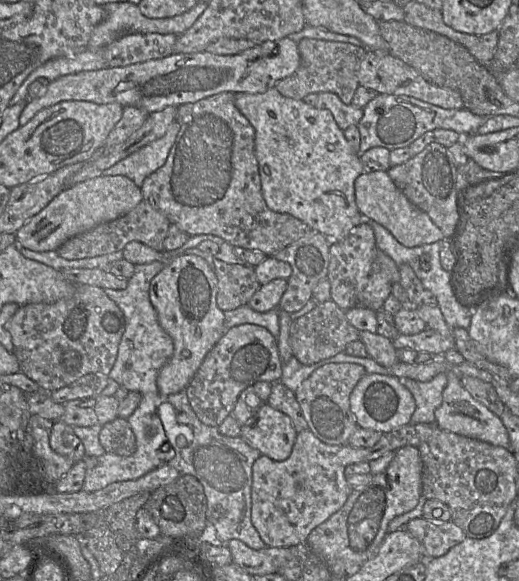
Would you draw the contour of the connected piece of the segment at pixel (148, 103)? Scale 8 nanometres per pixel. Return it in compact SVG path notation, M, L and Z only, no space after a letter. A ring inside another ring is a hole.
M289 37L273 42L277 53L269 56L260 56L261 44L258 44L235 55L216 55L207 51L172 53L163 58L124 67L81 71L62 76L49 82L41 96L27 100L19 117L19 125L25 125L39 111L61 101L119 103L123 107L132 106L151 114L168 106L195 103L222 92L264 93L279 80L292 75L300 65L298 43Z

